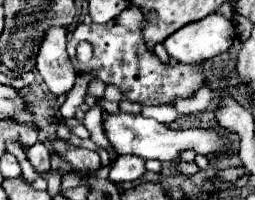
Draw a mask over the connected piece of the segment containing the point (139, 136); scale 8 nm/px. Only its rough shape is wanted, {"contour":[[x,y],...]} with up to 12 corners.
{"contour":[[132,113],[106,115],[118,155],[176,161],[180,151],[220,153],[208,129],[170,129]]}

